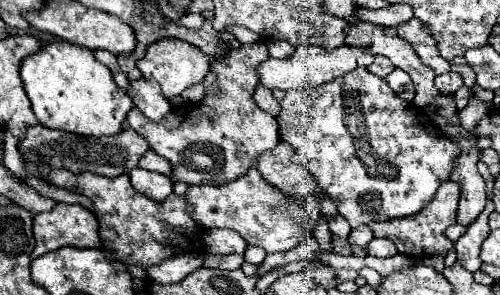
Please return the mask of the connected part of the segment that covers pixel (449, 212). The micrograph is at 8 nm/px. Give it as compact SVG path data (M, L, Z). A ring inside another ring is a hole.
M444 182L440 186L440 190L436 192L436 196L432 198L432 202L422 208L422 212L414 214L414 216L406 216L406 218L398 218L398 220L386 220L386 222L376 222L370 224L374 236L378 238L390 238L398 252L406 254L406 256L434 256L440 254L444 256L448 250L454 248L454 244L444 236L444 230L456 222L456 210L458 210L458 198L460 198L460 184L458 182Z

